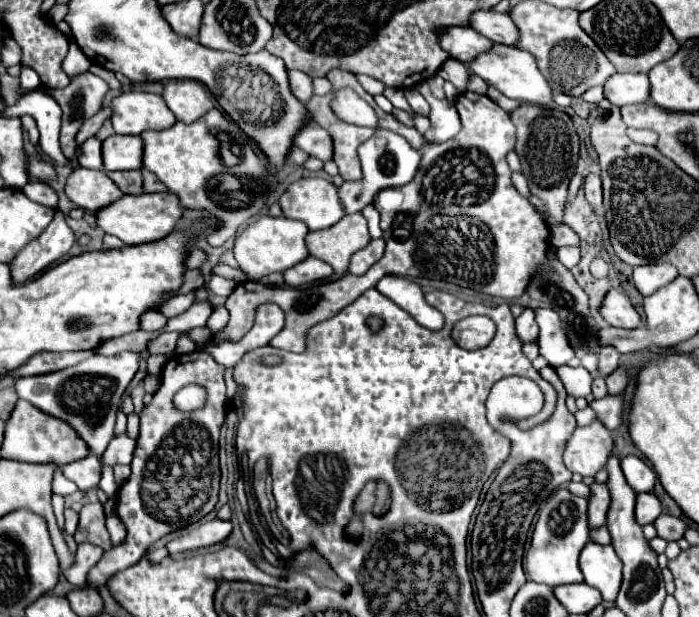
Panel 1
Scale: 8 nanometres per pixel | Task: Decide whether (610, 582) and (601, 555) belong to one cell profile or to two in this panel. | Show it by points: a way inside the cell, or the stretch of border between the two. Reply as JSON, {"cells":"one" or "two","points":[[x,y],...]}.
{"cells":"one","points":[[599,570]]}

